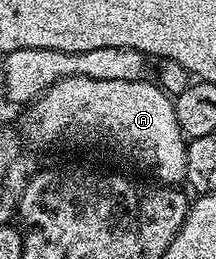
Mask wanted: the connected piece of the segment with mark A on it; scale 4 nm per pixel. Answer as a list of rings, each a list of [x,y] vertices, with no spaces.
[[[64,77],[63,80],[56,81],[49,89],[38,96],[35,104],[33,105],[33,116],[30,120],[30,124],[34,127],[34,132],[43,140],[44,143],[50,144],[53,140],[70,140],[73,136],[79,136],[82,140],[95,140],[98,144],[107,144],[110,148],[115,148],[118,152],[123,152],[124,155],[130,156],[130,160],[138,168],[143,168],[146,172],[151,172],[153,179],[160,184],[168,184],[171,186],[178,186],[186,179],[186,145],[188,143],[187,137],[182,135],[180,130],[180,122],[176,122],[176,110],[174,109],[173,99],[167,93],[163,92],[161,87],[157,83],[149,82],[146,78],[132,81],[108,81],[101,78],[90,77]]]

